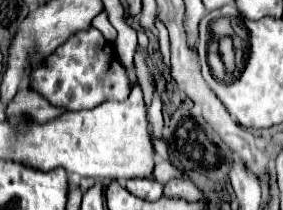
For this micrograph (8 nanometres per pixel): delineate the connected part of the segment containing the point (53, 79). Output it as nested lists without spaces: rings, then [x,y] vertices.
[[[89,27],[73,33],[63,45],[59,45],[41,67],[29,73],[29,87],[45,97],[53,107],[65,111],[93,109],[103,101],[125,101],[131,91],[125,67],[119,63],[115,45],[109,43],[99,29]]]

